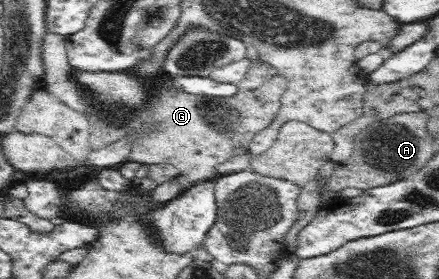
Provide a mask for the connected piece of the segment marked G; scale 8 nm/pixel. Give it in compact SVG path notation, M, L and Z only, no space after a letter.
M270 79L254 90L238 89L234 95L222 98L208 98L182 93L178 89L162 89L161 93L149 103L149 109L142 110L126 126L114 126L106 117L93 111L89 119L89 141L92 150L102 149L146 127L150 123L157 125L155 132L140 136L128 162L142 163L146 166L167 163L178 169L176 179L184 189L197 186L198 183L214 182L221 175L216 167L226 163L240 153L247 153L252 138L262 129L266 129L278 113L280 97L285 91L284 79Z

